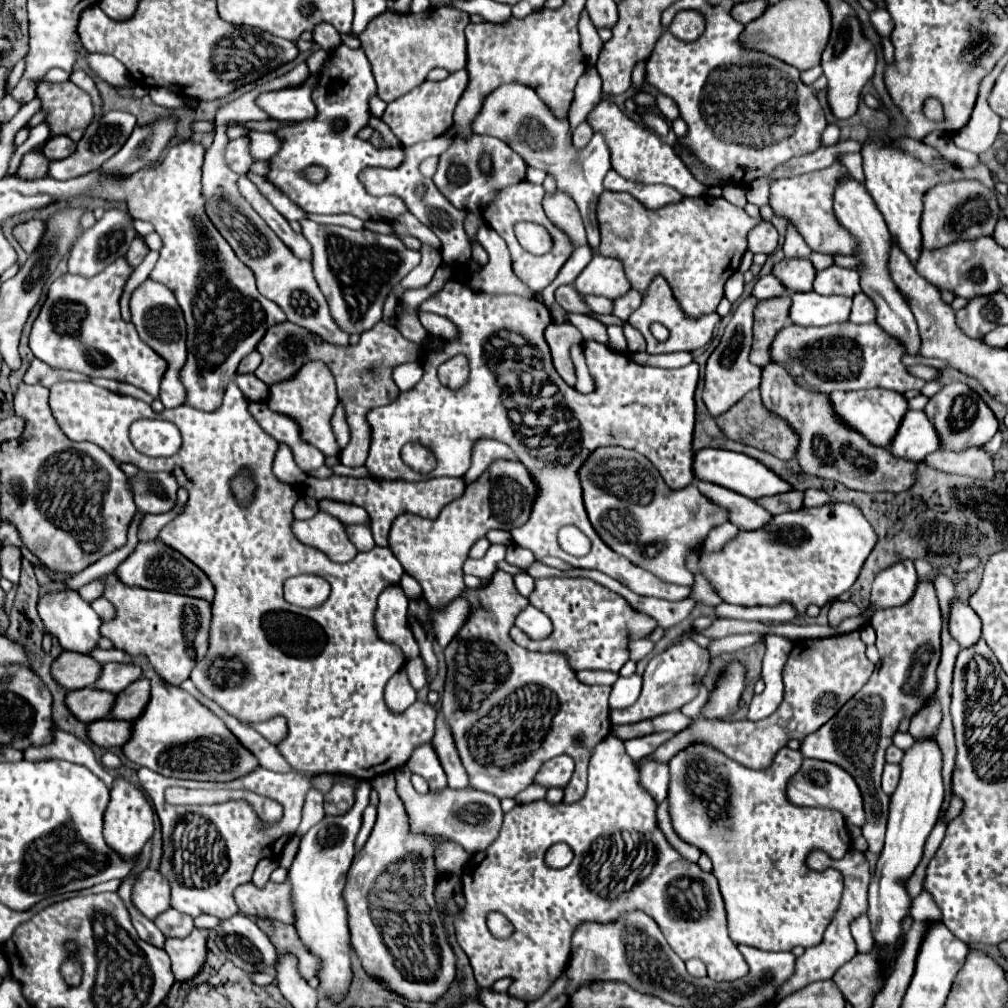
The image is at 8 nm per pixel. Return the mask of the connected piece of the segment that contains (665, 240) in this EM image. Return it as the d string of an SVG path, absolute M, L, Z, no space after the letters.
M605 191L599 201L599 253L617 257L625 267L631 287L641 295L653 277L665 277L683 311L689 317L699 317L717 309L723 299L725 281L739 269L741 257L747 251L749 231L761 221L761 217L749 217L745 209L731 205L723 197L685 197L679 203L651 211L629 193Z

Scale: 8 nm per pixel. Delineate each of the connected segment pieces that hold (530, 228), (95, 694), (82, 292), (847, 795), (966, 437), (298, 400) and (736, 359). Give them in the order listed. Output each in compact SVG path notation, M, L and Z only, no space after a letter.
M517 223L515 233L517 233L517 239L519 239L521 247L527 249L529 253L545 255L547 251L551 251L553 239L545 231L545 227L541 227L537 223Z
M85 687L85 689L67 693L65 703L79 721L93 723L93 721L109 717L113 703L115 703L115 695L109 691L103 691L103 689Z
M121 257L91 279L77 275L59 277L49 287L47 301L31 329L29 349L33 355L53 369L71 369L89 377L123 381L157 397L167 363L139 339L133 323L125 323L119 315L119 297L131 271Z
M803 759L803 767L801 767L799 775L795 775L795 779L791 779L791 783L789 783L787 797L795 805L835 809L835 811L843 813L847 825L857 825L859 827L859 825L863 825L863 819L865 819L863 797L859 793L857 783L851 779L851 775L847 775L847 771L843 771L841 767L835 767L835 765L827 763L827 761Z
M959 381L945 385L935 397L931 397L925 411L927 415L931 415L931 421L935 423L935 429L939 431L939 435L943 435L943 441L949 443L947 451L961 451L973 445L983 445L999 429L999 421L995 419L987 403L971 387Z
M307 361L291 379L273 383L269 389L267 403L275 411L283 411L285 415L291 415L299 423L303 439L307 443L315 445L325 457L339 455L341 449L339 449L337 439L331 429L331 417L333 417L335 407L339 403L337 401L337 387L335 387L335 379L333 379L329 367L323 361Z
M747 297L731 315L729 325L725 327L725 333L717 345L717 349L711 353L707 359L707 371L705 371L705 389L703 389L703 401L713 417L723 415L729 411L747 391L759 387L761 383L761 367L751 365L749 361L749 351L751 351L751 341L753 341L753 309L759 299Z

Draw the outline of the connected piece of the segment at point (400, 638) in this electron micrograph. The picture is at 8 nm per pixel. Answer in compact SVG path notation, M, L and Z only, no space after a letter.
M391 585L379 595L375 623L381 639L399 645L407 659L419 657L419 645L407 619L407 597L399 585Z

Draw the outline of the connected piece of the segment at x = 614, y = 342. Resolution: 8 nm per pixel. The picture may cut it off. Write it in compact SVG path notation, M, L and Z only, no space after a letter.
M607 325L607 331L609 331L611 349L615 349L615 351L627 349L627 345L625 345L625 335L623 335L623 329L621 329L619 325Z

